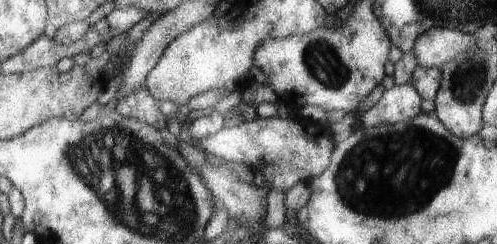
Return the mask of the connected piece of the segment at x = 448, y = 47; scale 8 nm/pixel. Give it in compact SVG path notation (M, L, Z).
M431 27L414 40L411 52L420 67L440 67L457 58L468 44L474 44L473 36L456 29Z

